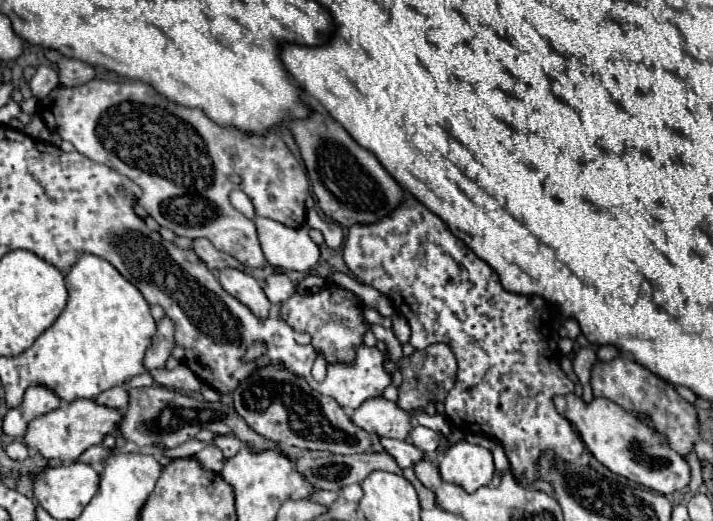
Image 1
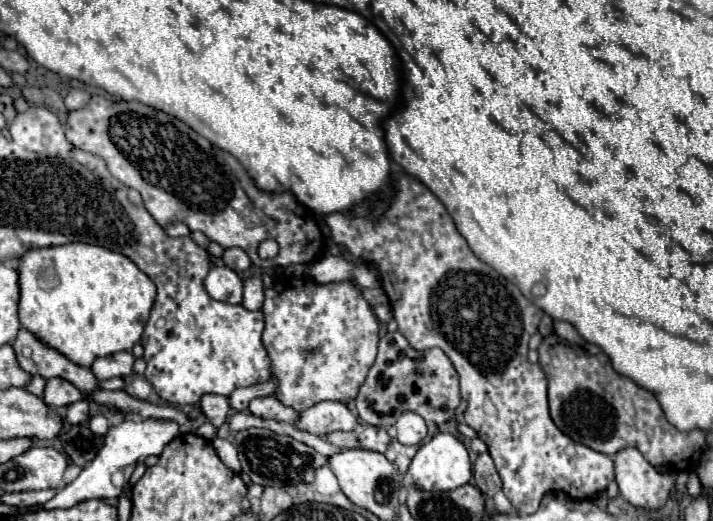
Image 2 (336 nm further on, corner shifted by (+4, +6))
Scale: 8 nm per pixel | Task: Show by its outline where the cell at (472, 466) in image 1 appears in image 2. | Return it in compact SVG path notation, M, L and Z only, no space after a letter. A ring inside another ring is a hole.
M436 434L430 442L422 444L420 450L416 452L416 456L410 462L408 474L412 478L412 482L420 488L420 490L438 490L438 492L448 492L454 488L460 488L464 484L470 482L472 478L472 464L468 458L468 450L464 448L464 444L460 440L456 440L450 434Z

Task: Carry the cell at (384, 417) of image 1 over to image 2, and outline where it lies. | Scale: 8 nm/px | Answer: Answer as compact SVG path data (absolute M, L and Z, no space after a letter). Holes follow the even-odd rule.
M320 402L300 412L294 426L302 432L324 438L336 430L354 430L360 420L340 402Z

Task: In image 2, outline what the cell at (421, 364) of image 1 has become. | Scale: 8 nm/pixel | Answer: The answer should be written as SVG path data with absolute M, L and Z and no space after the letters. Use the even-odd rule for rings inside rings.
M388 332L380 338L378 356L356 396L356 410L360 422L370 426L392 426L402 412L416 412L426 422L442 424L454 416L460 404L458 374L440 348L426 352L414 350L400 332Z

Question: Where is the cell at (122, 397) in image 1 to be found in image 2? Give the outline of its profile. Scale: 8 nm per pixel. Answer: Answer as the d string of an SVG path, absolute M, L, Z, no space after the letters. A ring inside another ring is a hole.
M80 400L80 402L70 404L64 420L70 422L70 424L82 424L82 422L86 422L88 420L88 402Z

